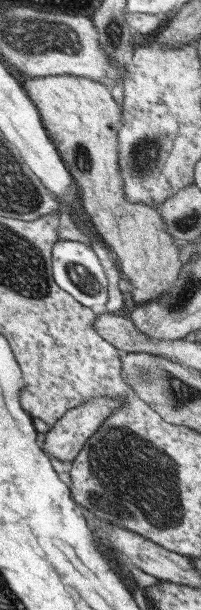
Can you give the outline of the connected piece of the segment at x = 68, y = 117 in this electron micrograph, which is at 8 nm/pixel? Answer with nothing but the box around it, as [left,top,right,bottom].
[26,74,180,305]

